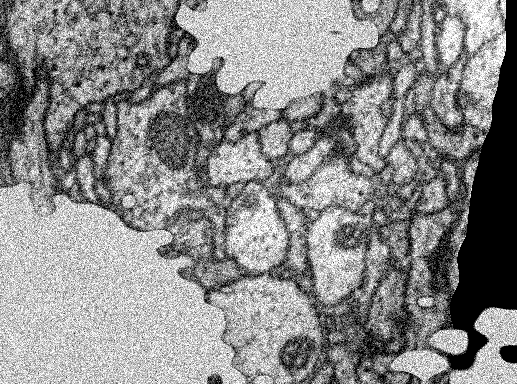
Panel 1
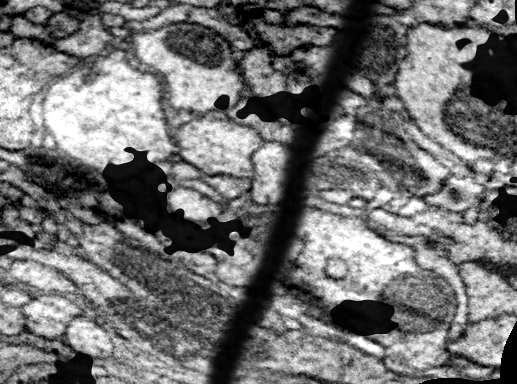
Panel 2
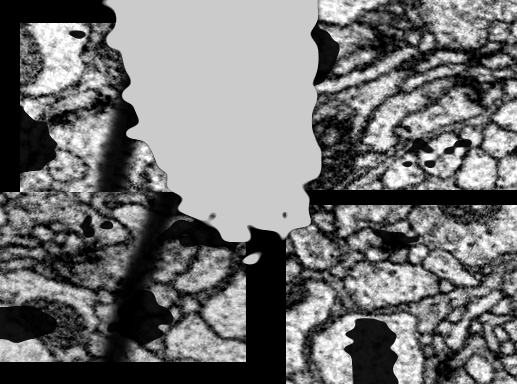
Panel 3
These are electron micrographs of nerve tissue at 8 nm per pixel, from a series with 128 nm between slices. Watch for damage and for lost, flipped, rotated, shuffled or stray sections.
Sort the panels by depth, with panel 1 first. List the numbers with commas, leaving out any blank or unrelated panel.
1, 2, 3

